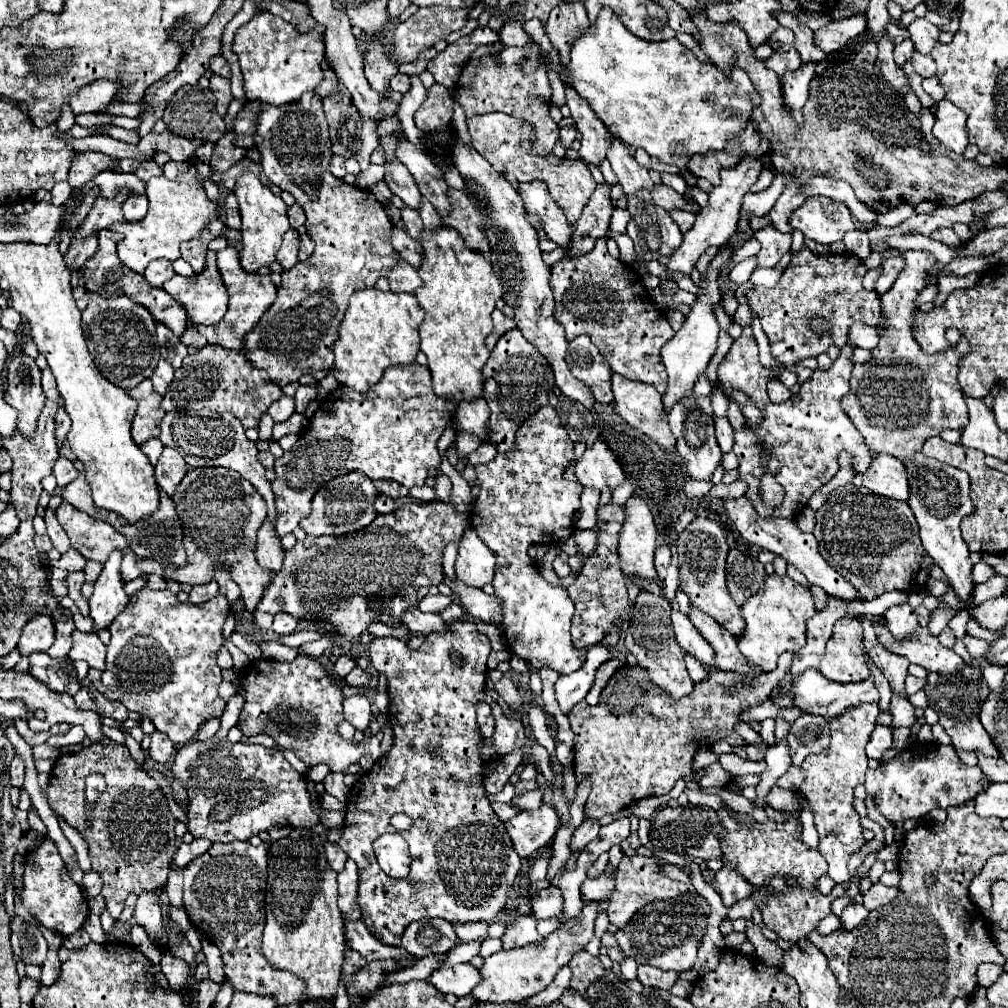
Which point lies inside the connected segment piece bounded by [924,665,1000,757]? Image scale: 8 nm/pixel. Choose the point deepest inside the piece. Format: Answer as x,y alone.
957,699

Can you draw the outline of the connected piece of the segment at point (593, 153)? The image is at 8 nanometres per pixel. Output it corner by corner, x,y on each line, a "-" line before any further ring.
566,87
566,105
570,107
576,129
582,137
580,157
598,165
606,157
608,149
606,125
594,115
594,111
590,111
590,103
586,103
586,99
578,95
578,91
570,91
570,87

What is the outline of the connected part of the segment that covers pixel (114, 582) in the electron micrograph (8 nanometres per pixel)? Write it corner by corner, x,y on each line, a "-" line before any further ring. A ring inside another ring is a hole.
112,551
108,561
104,563
104,571
94,583
94,595
90,597
90,617
94,619
96,629
108,627
118,613
128,605
128,595
120,577
120,563
124,559
124,551

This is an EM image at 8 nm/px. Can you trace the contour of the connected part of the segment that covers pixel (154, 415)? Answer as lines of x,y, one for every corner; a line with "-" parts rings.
144,379
138,387
130,389
128,393
138,401
138,409
132,423
132,439
140,445
160,435
160,421
166,415
160,407
162,395
154,391
150,379

